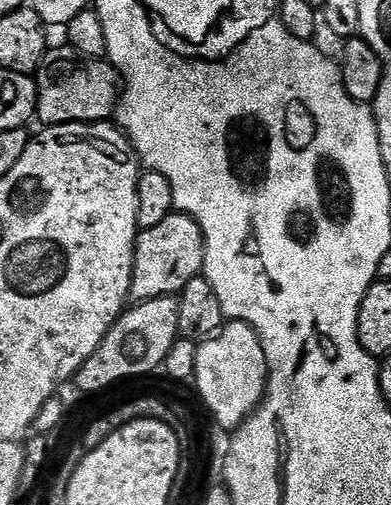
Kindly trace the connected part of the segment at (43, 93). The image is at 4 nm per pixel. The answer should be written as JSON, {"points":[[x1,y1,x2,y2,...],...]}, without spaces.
{"points":[[69,45,47,50,46,58,37,72,37,122,46,127,61,123,100,123,115,114,120,98,120,76,113,63,105,58,93,59,82,55]]}

